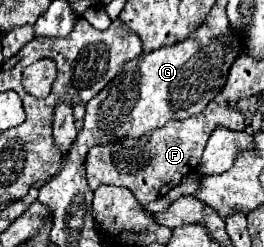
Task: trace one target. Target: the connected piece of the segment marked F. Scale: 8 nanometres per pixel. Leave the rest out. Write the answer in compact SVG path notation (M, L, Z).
M212 100L200 114L186 120L172 120L166 126L152 130L144 138L124 138L108 146L94 146L84 162L88 188L96 190L100 184L126 186L134 192L140 204L150 204L162 198L170 188L180 184L188 174L196 170L210 132L220 124L230 126L232 130L246 128L244 116L238 110L220 106Z

